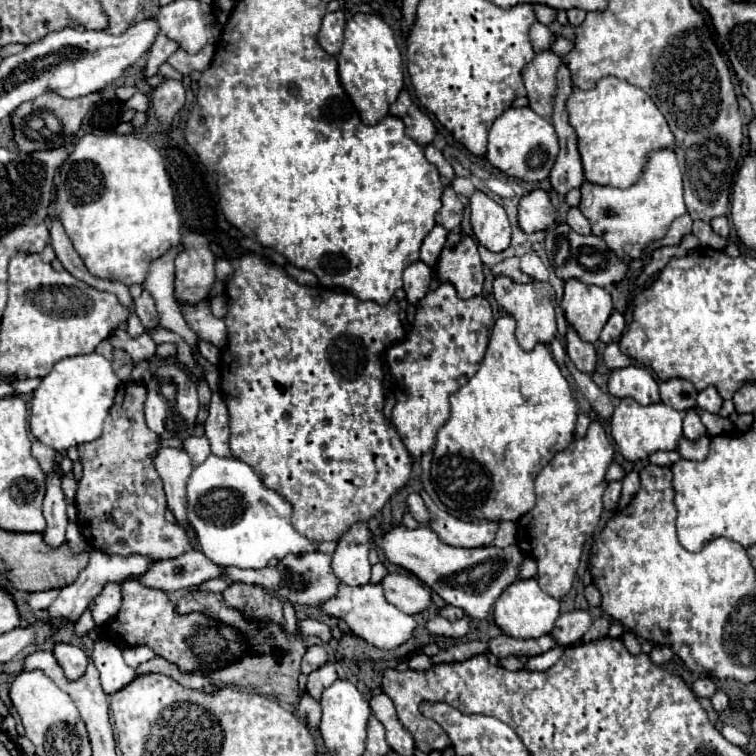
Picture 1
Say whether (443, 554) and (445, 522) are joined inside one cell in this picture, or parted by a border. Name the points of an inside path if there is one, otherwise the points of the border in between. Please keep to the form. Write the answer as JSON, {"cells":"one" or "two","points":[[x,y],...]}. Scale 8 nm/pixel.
{"cells":"two","points":[[428,526],[439,536],[443,543],[453,547],[473,548],[493,544]]}

